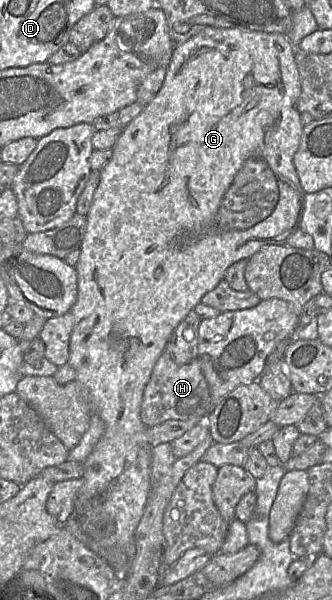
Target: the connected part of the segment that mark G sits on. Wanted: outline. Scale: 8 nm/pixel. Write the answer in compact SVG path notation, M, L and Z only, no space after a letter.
M205 27L184 42L175 44L160 90L122 131L113 146L113 157L101 169L100 182L95 190L87 217L87 226L81 255L75 266L78 274L77 300L71 308L74 325L70 337L68 363L77 373L76 380L87 392L91 415L97 413L105 423L105 431L84 462L83 486L75 499L74 517L89 536L87 548L103 558L115 572L132 565L136 555L135 532L144 514L152 489L152 448L147 436L148 427L140 416L144 389L152 370L164 352L166 344L178 324L194 310L203 296L224 279L227 268L246 259L269 244L286 244L295 229L300 228L305 192L294 166L303 125L296 102L301 94L299 72L295 63L295 47L282 33L265 33L239 28Z

